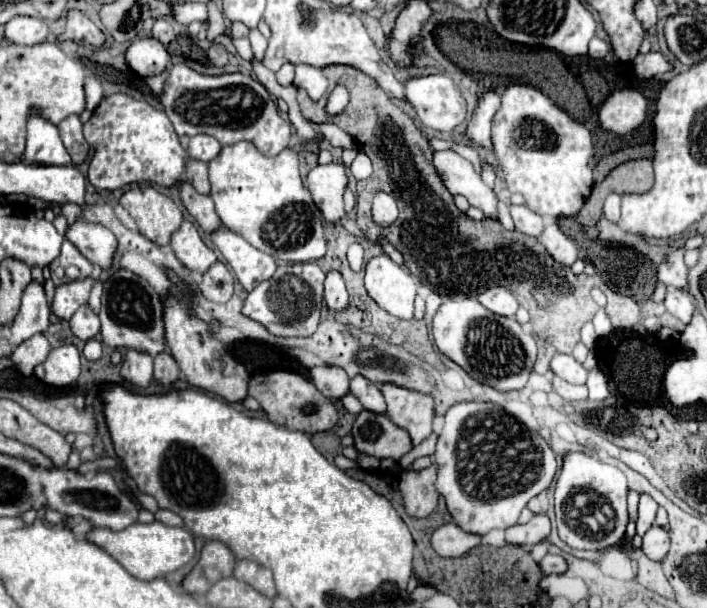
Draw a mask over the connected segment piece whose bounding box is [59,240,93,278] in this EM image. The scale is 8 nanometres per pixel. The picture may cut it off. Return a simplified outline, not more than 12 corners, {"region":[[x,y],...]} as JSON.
{"region":[[63,242],[59,262],[77,266],[81,278],[91,276],[93,264],[69,242]]}

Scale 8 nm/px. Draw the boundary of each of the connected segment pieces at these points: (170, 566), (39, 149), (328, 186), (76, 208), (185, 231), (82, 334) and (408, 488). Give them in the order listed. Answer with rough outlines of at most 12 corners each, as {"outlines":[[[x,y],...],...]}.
{"outlines":[[[135,522],[91,528],[85,540],[139,580],[185,566],[195,554],[185,528]],[[37,108],[27,118],[25,162],[71,164],[59,130]],[[317,164],[307,174],[313,202],[329,222],[345,216],[345,164]],[[65,202],[61,214],[67,222],[75,222],[81,214],[79,204]],[[189,220],[171,236],[175,256],[201,274],[217,262]],[[89,304],[69,320],[71,330],[81,340],[99,334],[99,318]],[[437,464],[401,472],[409,516],[429,516],[439,500]]]}

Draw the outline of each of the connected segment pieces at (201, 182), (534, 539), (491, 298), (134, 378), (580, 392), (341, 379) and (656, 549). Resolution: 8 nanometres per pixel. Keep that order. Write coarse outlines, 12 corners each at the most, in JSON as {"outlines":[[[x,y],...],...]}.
{"outlines":[[[189,158],[185,180],[209,194],[207,164]],[[545,514],[507,528],[509,544],[539,544],[551,532]],[[507,288],[485,290],[479,302],[499,316],[515,316],[519,304]],[[129,348],[121,376],[139,388],[153,378],[153,358]],[[563,386],[567,400],[585,400],[585,386]],[[313,366],[309,376],[331,400],[349,392],[349,376],[337,366]],[[653,524],[643,536],[641,550],[651,560],[669,552],[667,530]]]}

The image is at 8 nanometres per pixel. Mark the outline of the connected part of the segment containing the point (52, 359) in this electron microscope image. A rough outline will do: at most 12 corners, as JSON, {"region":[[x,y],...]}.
{"region":[[53,348],[35,376],[57,388],[81,372],[79,350]]}

